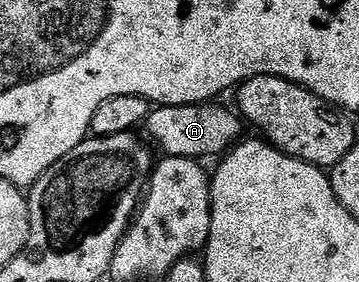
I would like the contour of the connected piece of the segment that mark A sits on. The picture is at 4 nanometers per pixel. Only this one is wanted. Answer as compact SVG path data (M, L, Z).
M218 105L193 107L155 106L144 124L145 138L166 157L184 157L206 161L209 155L221 157L243 138L244 123L233 110Z

